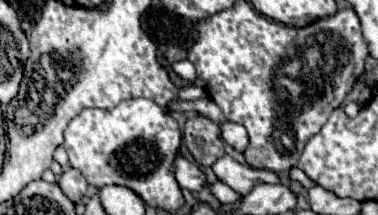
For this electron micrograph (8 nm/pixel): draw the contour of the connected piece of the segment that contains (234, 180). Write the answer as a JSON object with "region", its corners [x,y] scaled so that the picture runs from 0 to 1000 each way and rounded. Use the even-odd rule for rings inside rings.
{"region":[[[590,721],[585,740],[569,749],[563,805],[579,823],[579,842],[606,860],[638,916],[653,907],[685,851],[743,851],[743,823],[733,805],[685,795],[685,786],[638,767],[638,758],[616,749],[606,721]]]}

